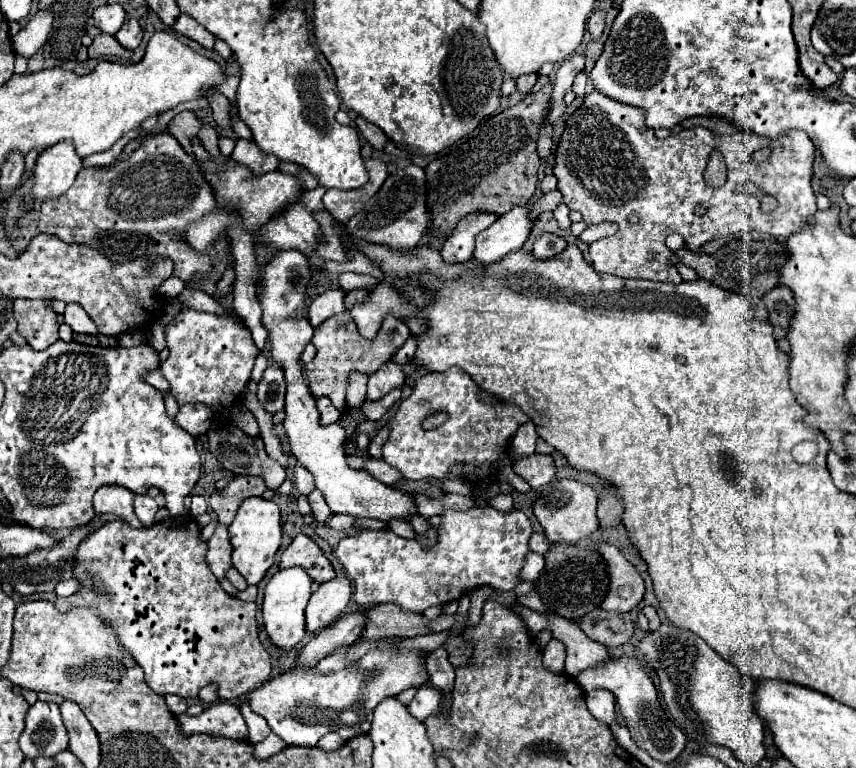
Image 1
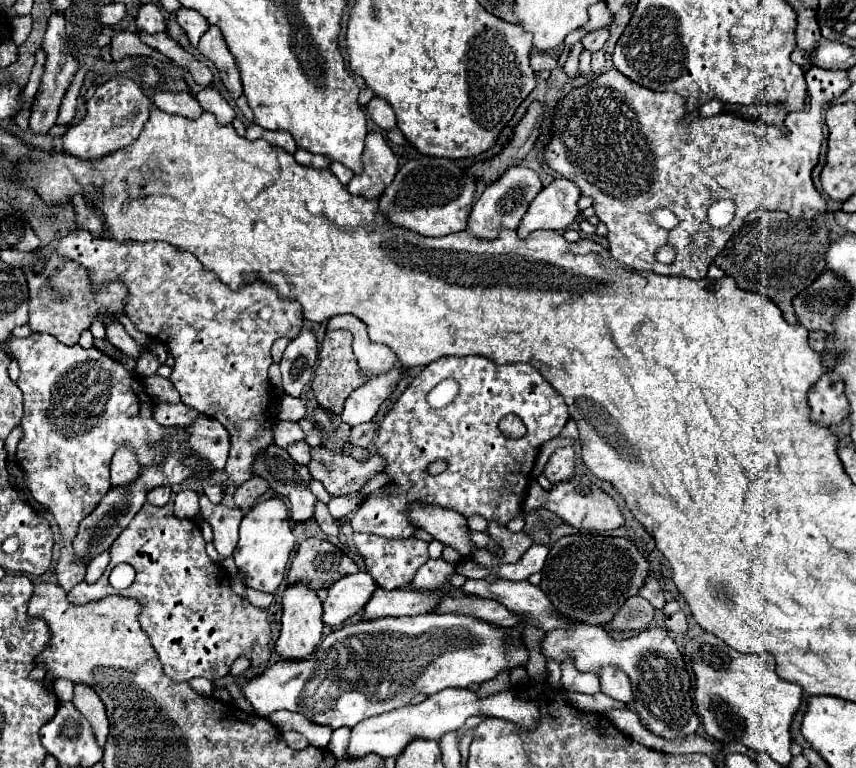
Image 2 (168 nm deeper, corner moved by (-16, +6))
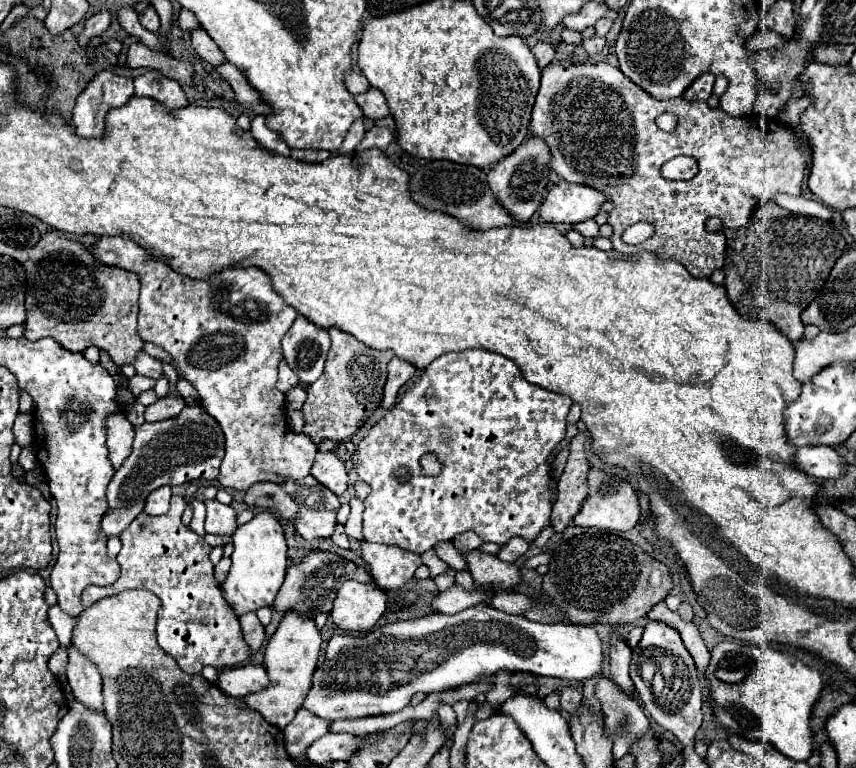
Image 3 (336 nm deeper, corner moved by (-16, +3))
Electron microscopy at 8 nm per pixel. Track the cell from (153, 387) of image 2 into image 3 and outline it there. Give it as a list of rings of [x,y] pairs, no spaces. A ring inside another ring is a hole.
[[[134,376],[134,378],[130,378],[130,382],[128,382],[128,388],[134,392],[134,396],[138,396],[140,392],[150,390],[150,388],[154,388],[154,386],[156,386],[156,380],[146,378],[146,376]]]

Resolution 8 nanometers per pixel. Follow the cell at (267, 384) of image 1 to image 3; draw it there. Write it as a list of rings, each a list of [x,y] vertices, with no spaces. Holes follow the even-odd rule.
[[[304,316],[296,318],[282,340],[284,360],[304,386],[316,382],[322,376],[328,348],[328,330],[314,326]]]

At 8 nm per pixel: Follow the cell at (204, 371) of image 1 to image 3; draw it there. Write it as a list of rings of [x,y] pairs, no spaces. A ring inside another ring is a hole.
[[[100,236],[94,246],[88,248],[96,260],[104,266],[118,266],[140,276],[140,312],[138,334],[144,342],[152,342],[164,348],[178,372],[198,390],[200,408],[208,412],[222,428],[226,436],[226,454],[220,466],[218,482],[224,488],[248,490],[254,482],[282,482],[284,478],[304,478],[310,474],[316,444],[312,438],[294,434],[286,422],[284,394],[276,388],[278,362],[282,360],[280,340],[298,316],[298,310],[288,306],[272,288],[270,278],[260,268],[228,268],[212,280],[192,280],[176,274],[168,264],[152,258],[146,250],[138,248],[124,236]]]

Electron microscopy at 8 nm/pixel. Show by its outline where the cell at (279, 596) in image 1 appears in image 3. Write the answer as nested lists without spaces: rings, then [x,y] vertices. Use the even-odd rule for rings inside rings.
[[[286,612],[280,626],[276,628],[274,636],[270,638],[268,646],[266,646],[266,656],[264,656],[264,668],[268,672],[270,678],[270,686],[258,694],[250,694],[243,698],[244,706],[250,710],[260,712],[266,722],[284,728],[292,722],[296,710],[300,708],[304,694],[310,688],[310,680],[312,680],[312,672],[316,668],[316,660],[320,654],[320,630],[314,622],[314,618],[308,616],[300,616],[296,612]]]

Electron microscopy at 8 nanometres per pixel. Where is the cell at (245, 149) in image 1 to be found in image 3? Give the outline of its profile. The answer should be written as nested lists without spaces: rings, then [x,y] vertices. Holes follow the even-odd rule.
[[[256,116],[256,118],[252,120],[250,134],[252,134],[252,138],[254,138],[260,146],[264,146],[264,148],[268,148],[268,150],[274,150],[274,152],[278,152],[278,154],[284,154],[284,156],[290,154],[288,144],[286,144],[276,132],[272,132],[270,128],[264,126],[264,116]]]

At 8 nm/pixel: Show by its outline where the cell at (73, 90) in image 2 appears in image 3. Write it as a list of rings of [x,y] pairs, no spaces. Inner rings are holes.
[[[102,8],[102,10],[96,12],[92,18],[88,18],[88,20],[86,20],[86,26],[84,26],[84,32],[82,32],[80,38],[78,38],[79,46],[86,47],[90,38],[100,36],[100,34],[110,26],[112,18],[114,18],[114,14],[112,14],[110,10],[106,10],[106,8]]]

